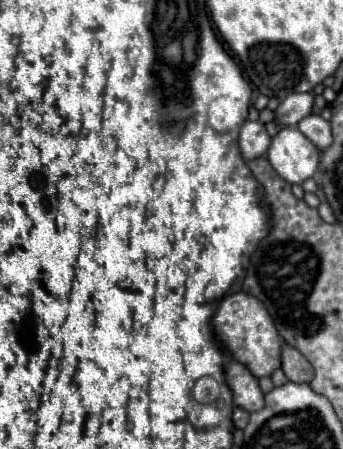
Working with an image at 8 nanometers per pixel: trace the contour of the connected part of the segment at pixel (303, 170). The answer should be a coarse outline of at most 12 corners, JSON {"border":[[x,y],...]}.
{"border":[[292,127],[268,149],[268,161],[288,183],[314,177],[320,151]]}

